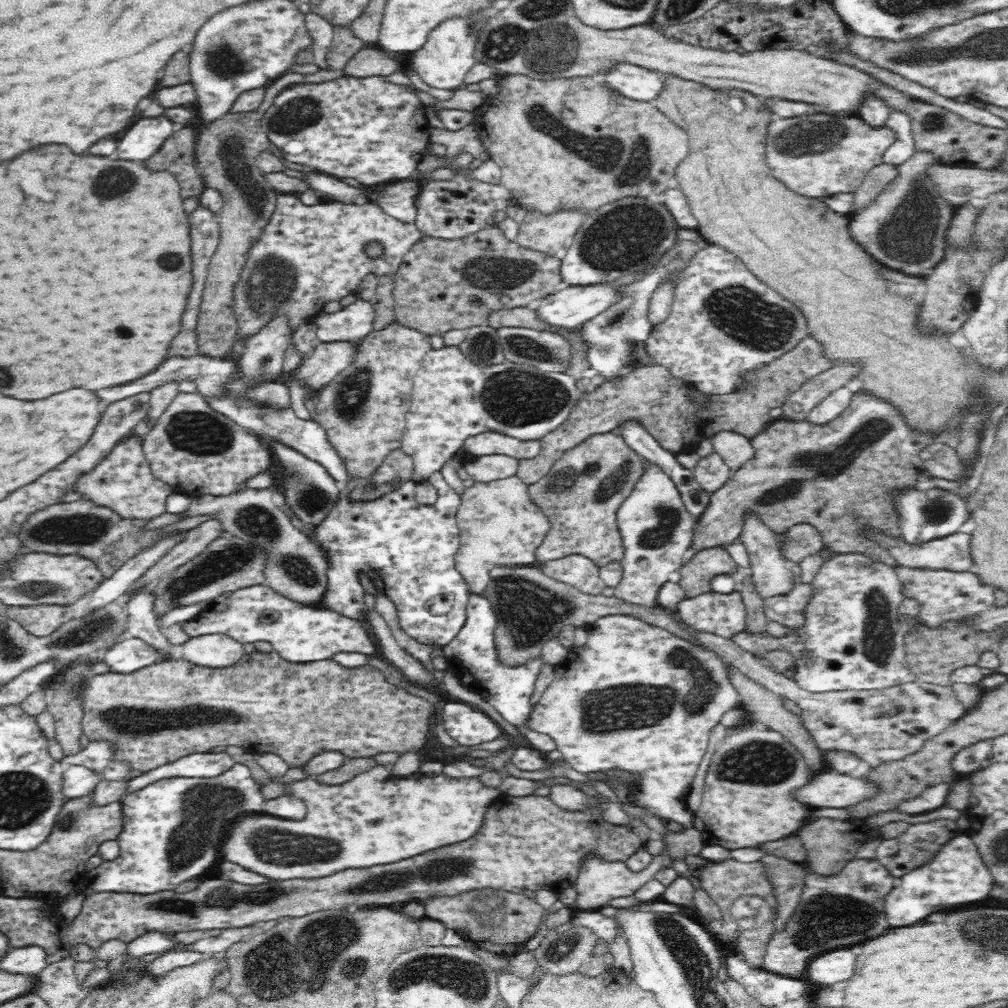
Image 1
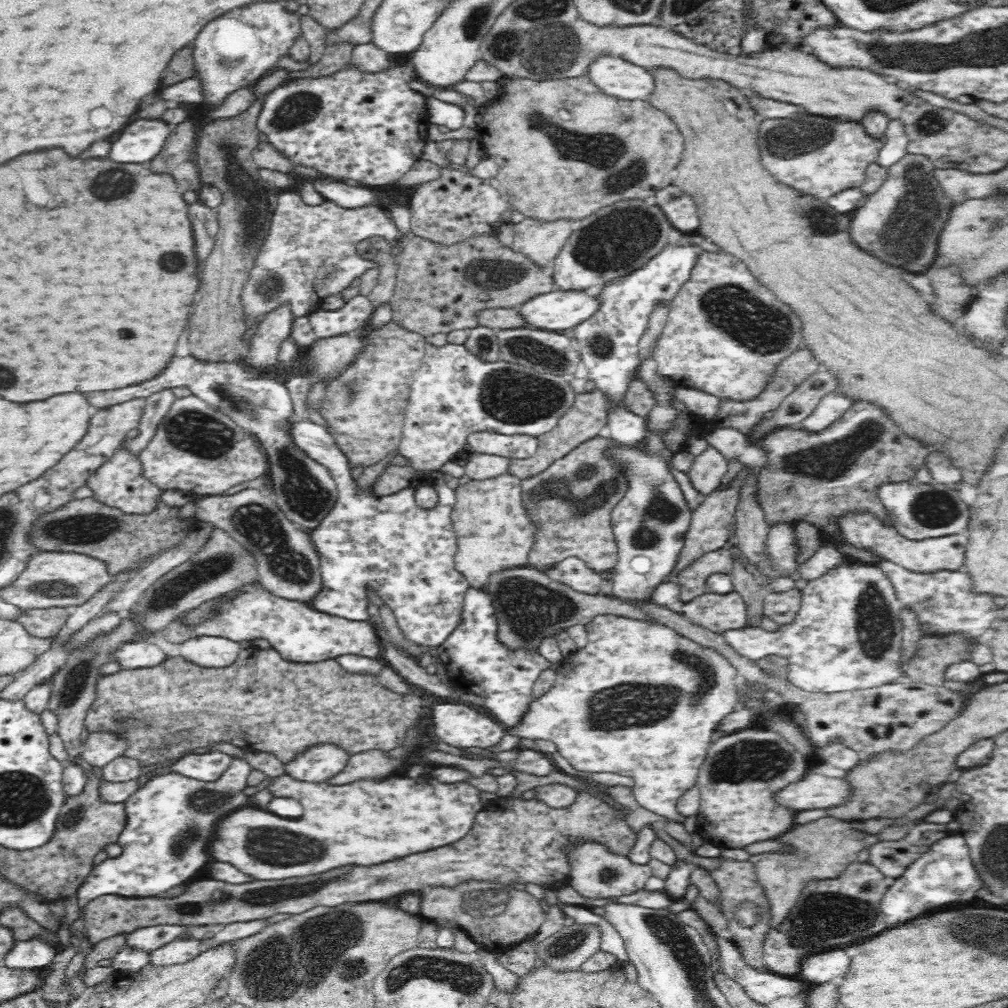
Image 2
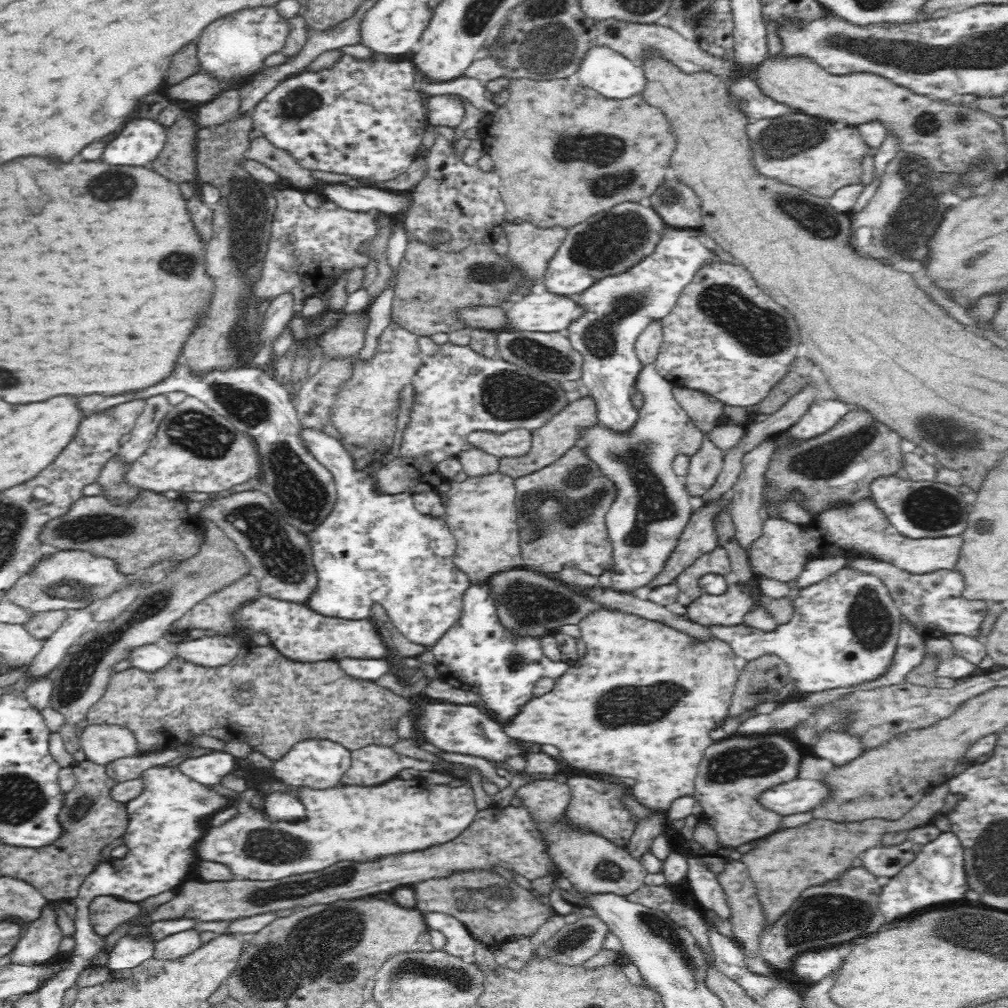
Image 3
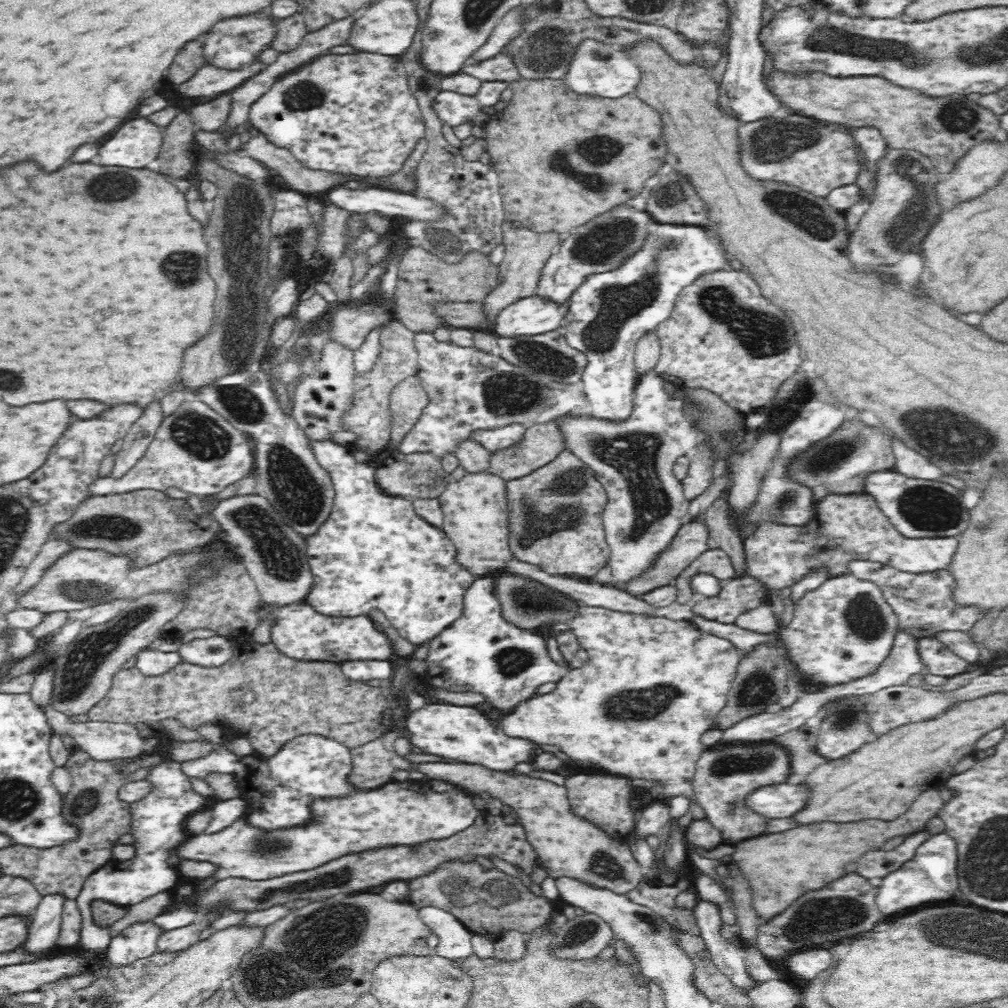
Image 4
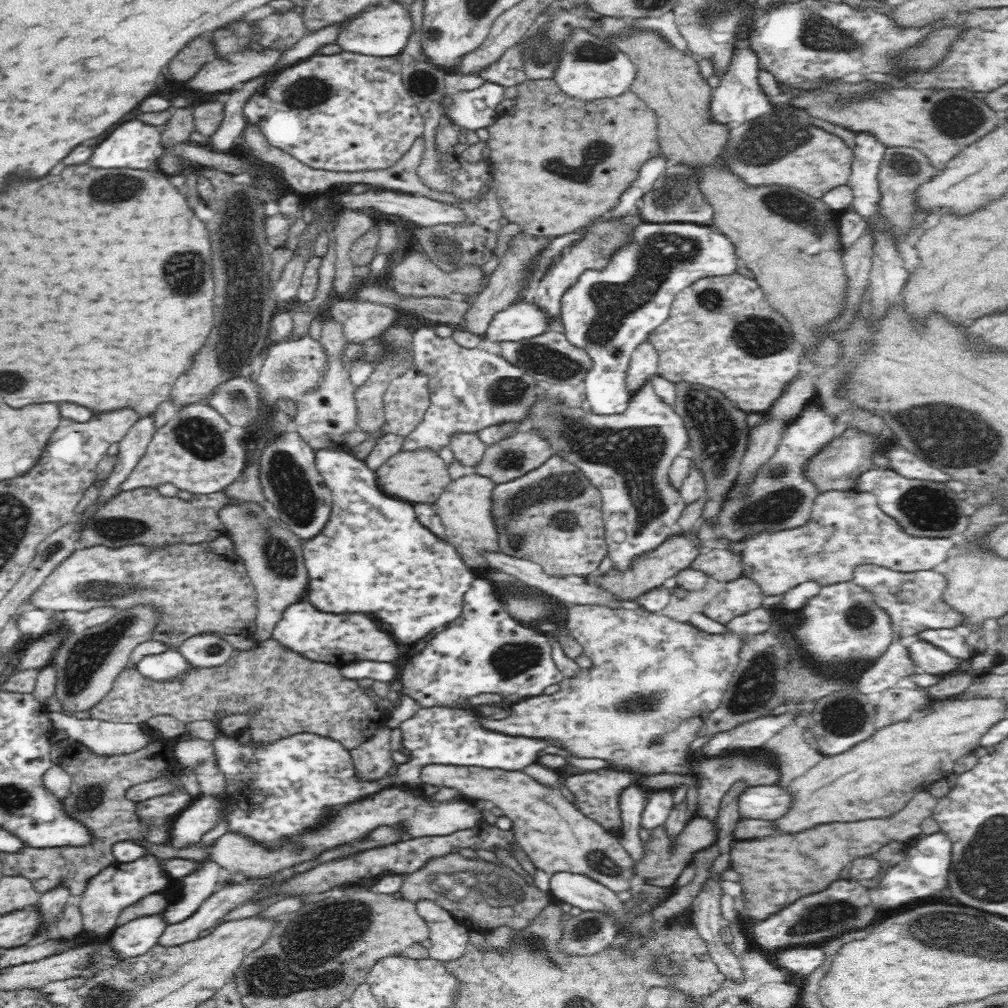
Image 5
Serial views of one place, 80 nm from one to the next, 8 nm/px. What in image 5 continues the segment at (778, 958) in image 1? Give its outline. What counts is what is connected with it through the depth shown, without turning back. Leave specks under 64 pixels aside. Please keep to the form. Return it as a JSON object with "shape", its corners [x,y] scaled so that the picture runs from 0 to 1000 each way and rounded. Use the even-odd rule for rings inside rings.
{"shape":[[[831,872],[816,885],[798,889],[788,897],[784,897],[782,901],[750,916],[746,921],[746,927],[751,937],[763,945],[767,945],[782,938],[798,938],[802,935],[812,935],[813,931],[823,931],[829,927],[853,923],[855,919],[865,915],[873,905],[871,900],[865,897],[862,885],[863,883],[853,879],[853,874]]]}

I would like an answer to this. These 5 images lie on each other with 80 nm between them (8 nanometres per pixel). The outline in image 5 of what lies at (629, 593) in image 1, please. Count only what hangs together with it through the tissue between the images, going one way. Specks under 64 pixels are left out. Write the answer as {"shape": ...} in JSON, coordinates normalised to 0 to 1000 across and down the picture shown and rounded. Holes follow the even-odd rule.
{"shape":[[[645,376],[628,391],[619,409],[607,412],[590,411],[587,406],[579,407],[573,403],[560,401],[556,399],[556,395],[546,395],[534,386],[532,397],[520,414],[499,420],[510,421],[512,425],[526,423],[524,428],[532,430],[536,436],[542,438],[550,452],[573,465],[580,475],[595,487],[602,548],[607,560],[615,564],[621,563],[626,554],[653,544],[672,529],[671,517],[675,514],[680,500],[674,487],[664,481],[663,466],[675,448],[682,444],[683,432],[679,419],[669,410],[667,402],[661,401],[650,390]]]}

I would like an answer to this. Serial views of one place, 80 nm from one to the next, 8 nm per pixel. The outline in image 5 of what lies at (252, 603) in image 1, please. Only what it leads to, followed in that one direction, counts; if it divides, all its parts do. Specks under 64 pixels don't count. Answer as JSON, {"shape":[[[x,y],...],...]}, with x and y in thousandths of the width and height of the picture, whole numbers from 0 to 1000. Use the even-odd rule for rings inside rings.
{"shape":[[[304,594],[289,599],[281,607],[280,615],[272,622],[269,633],[312,657],[325,657],[333,661],[349,655],[391,657],[401,650],[399,638],[381,629],[365,611],[355,607],[319,607]]]}

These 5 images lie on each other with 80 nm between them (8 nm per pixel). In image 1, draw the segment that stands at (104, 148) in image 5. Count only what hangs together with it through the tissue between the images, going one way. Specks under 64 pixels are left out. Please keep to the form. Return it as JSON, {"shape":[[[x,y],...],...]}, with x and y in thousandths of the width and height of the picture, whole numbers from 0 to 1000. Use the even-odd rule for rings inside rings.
{"shape":[[[159,115],[159,117],[145,117],[145,119],[137,119],[135,123],[131,123],[121,139],[117,141],[117,147],[115,147],[115,153],[119,159],[147,159],[150,158],[153,153],[158,150],[158,147],[165,144],[166,137],[174,130],[176,124],[167,119],[165,115]]]}

